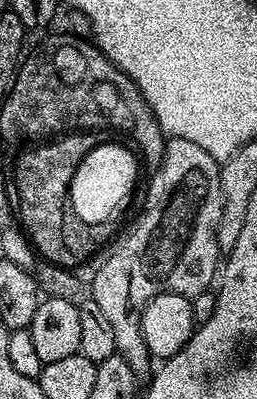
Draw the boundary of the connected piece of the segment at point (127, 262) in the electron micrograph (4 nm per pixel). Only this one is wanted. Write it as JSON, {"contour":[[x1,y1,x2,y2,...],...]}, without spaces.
{"contour":[[169,137,166,140,161,166,150,177,153,178,149,181,145,202,141,205,142,213,134,219,129,234,121,241,121,246,98,267,97,274,93,277,93,293,91,293,91,299,99,303,107,323,111,323,116,352,120,353,123,359,127,359,131,371,138,375,144,375,145,372,148,374,151,364,147,343,143,343,141,330,141,313,145,310,145,304,160,293,178,293,191,299,206,292,214,284,219,273,217,232,225,202,221,190,220,164,214,157,207,155,203,147,187,139]]}

